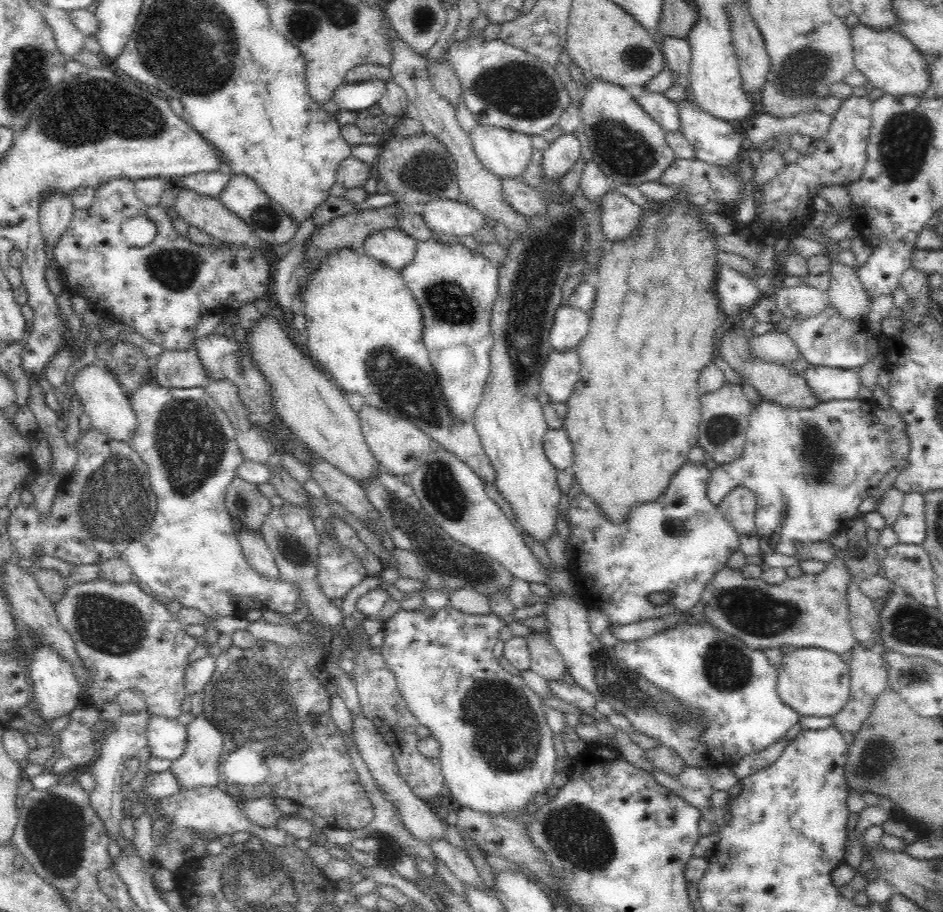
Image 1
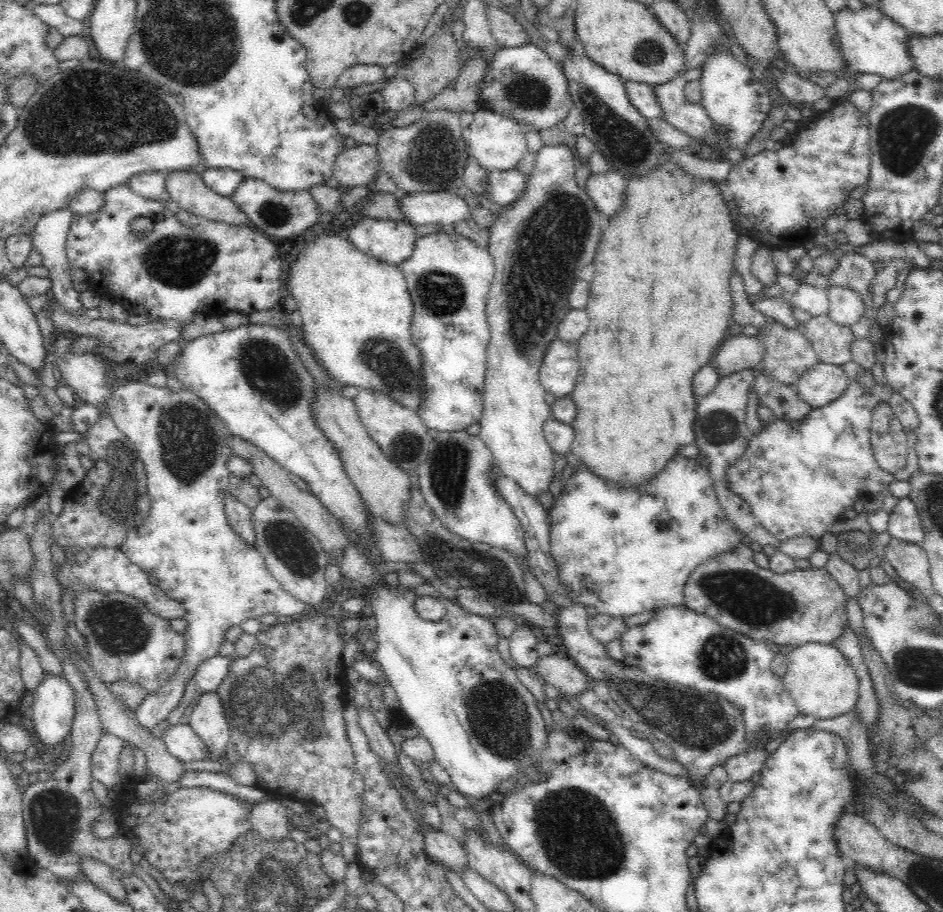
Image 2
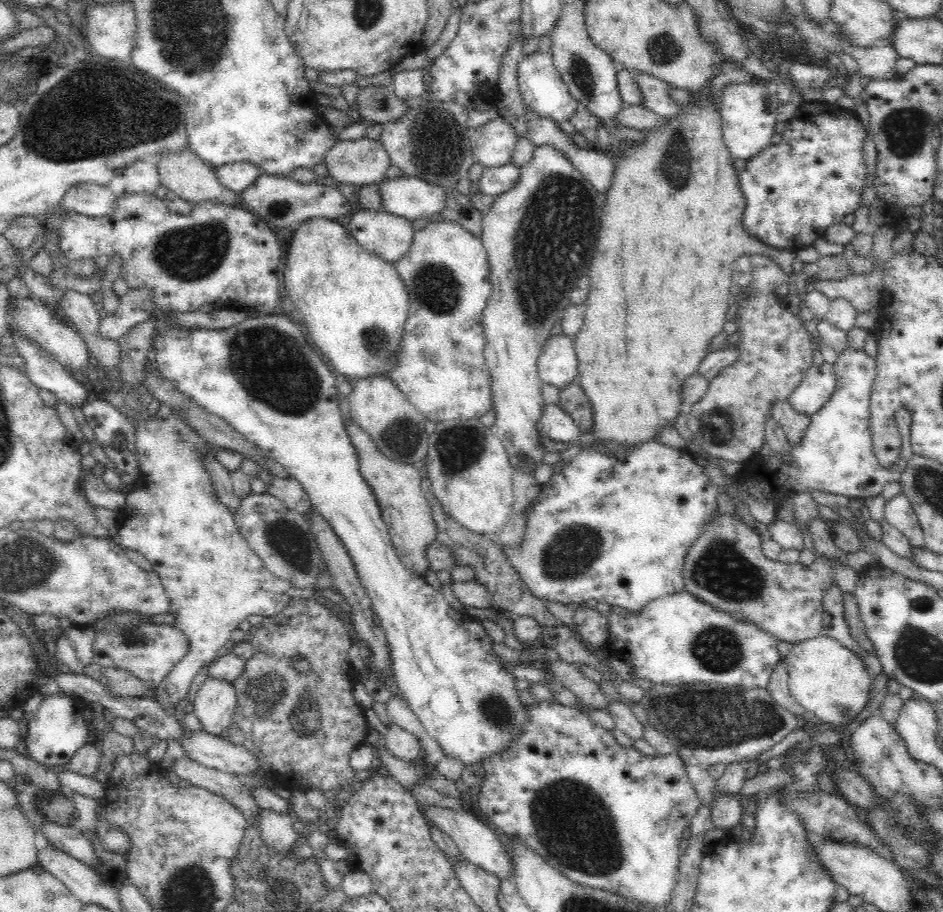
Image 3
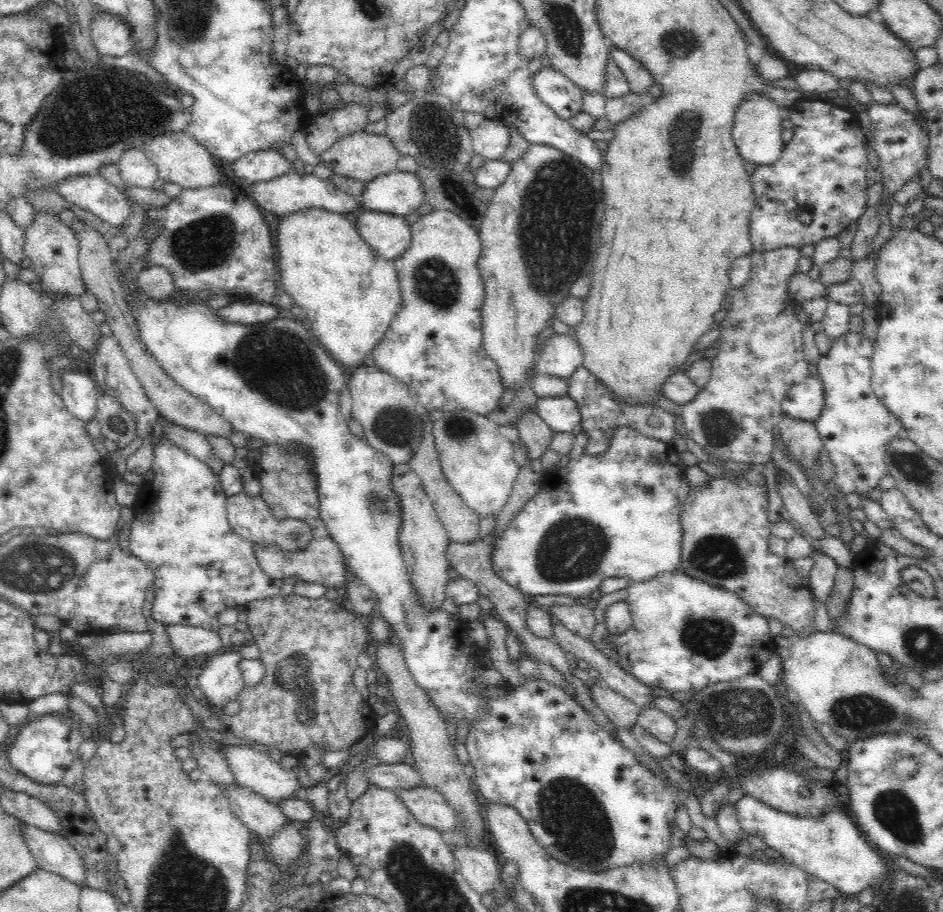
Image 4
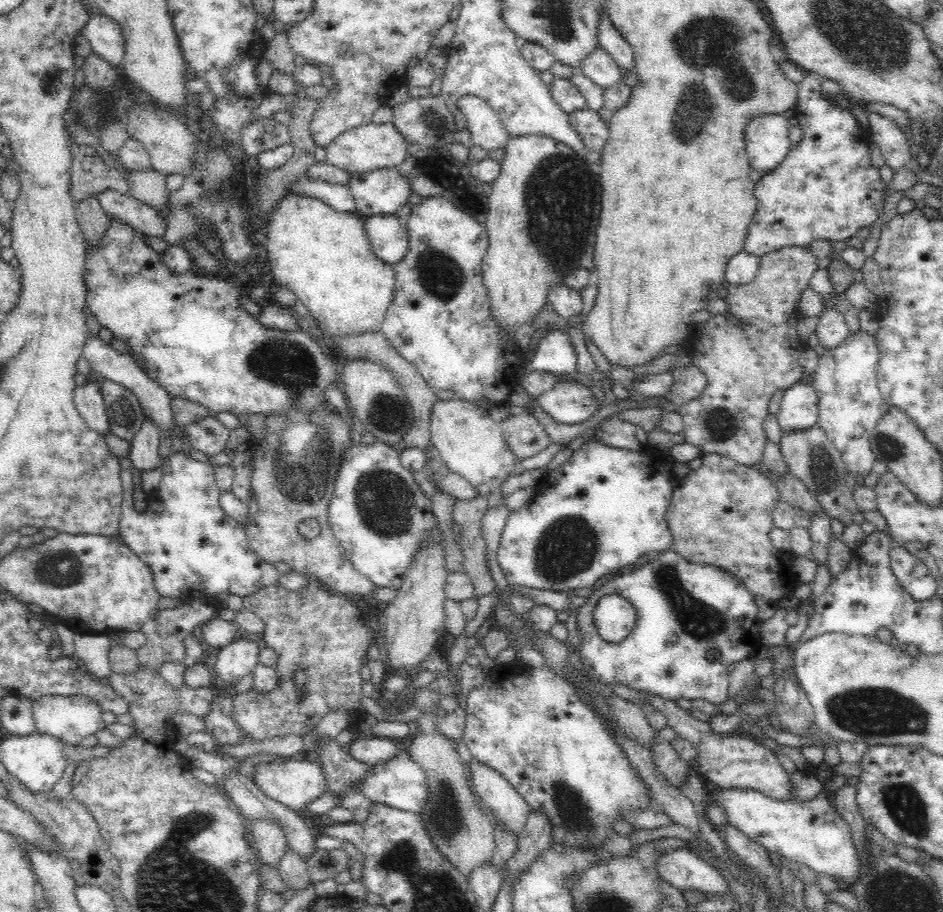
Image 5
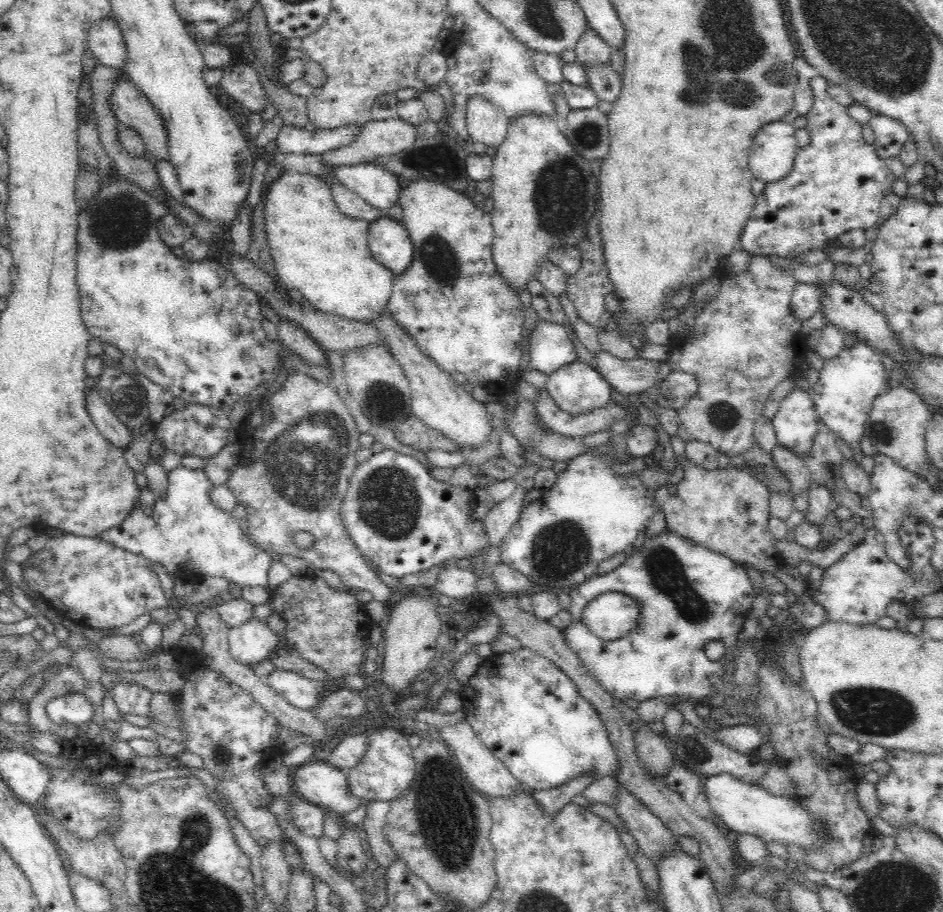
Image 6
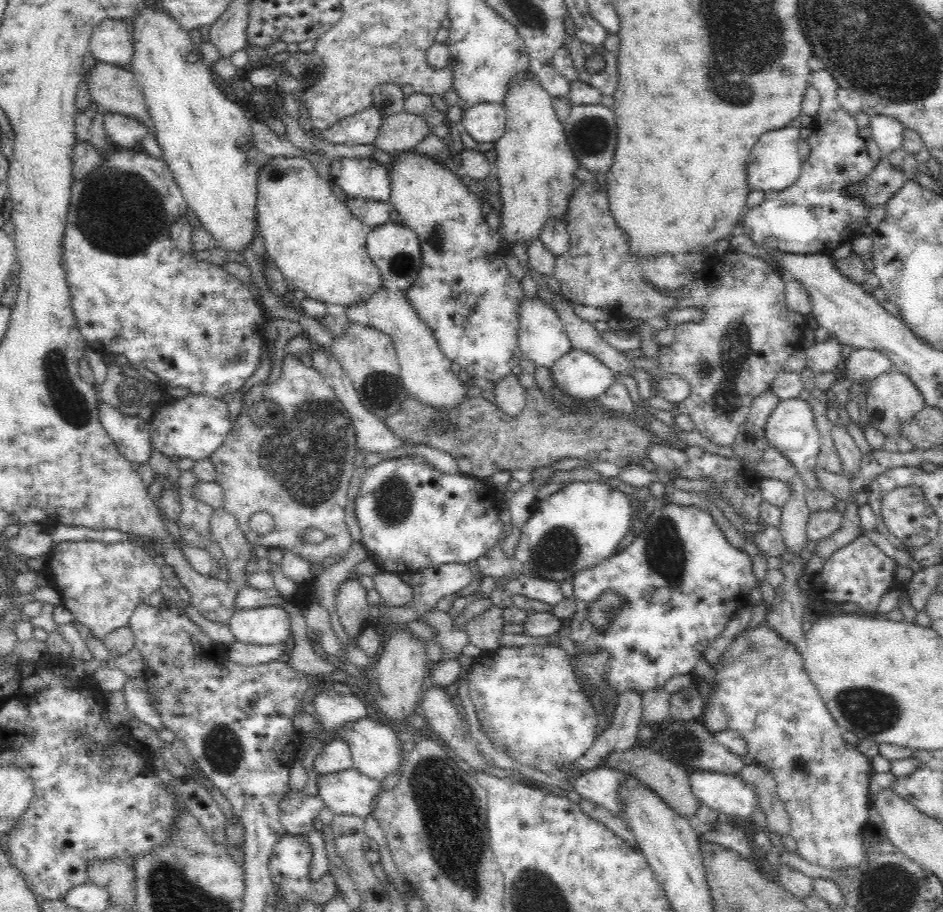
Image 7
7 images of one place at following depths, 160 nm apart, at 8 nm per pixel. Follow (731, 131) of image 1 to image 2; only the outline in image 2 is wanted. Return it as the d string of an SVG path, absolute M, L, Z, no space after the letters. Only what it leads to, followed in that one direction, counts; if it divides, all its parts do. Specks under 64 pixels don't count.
M700 67L692 69L653 87L661 104L665 122L684 132L690 140L700 141L704 146L718 150L722 138L717 132L716 123L710 119L700 103L691 103L684 97L684 84L690 80L698 80L700 69Z

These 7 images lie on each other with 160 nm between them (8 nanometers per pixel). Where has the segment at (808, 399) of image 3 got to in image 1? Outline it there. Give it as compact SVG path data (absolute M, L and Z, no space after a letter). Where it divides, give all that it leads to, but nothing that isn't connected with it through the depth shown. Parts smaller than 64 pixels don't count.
M809 365L804 375L819 402L858 398L861 378L857 369Z

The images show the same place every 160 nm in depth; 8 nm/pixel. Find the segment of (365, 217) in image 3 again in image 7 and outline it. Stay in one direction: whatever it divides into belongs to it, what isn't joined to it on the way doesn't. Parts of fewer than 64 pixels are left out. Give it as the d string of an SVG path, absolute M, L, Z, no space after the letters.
M392 221L372 227L367 234L367 253L380 269L380 274L386 282L394 282L400 291L406 290L422 269L420 245L416 233L407 226Z

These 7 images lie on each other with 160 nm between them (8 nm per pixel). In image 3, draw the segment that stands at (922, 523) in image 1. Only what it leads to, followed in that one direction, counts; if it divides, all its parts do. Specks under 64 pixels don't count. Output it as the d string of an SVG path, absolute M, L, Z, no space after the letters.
M903 493L892 498L885 507L885 522L896 528L910 544L922 548L924 544L923 531L917 514L908 498Z

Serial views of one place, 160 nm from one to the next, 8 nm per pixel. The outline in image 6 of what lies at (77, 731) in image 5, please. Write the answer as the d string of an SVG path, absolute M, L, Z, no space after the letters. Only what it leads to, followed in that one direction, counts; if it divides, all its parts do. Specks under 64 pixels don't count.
M84 693L60 695L51 698L44 706L54 724L81 724L93 721L95 706Z

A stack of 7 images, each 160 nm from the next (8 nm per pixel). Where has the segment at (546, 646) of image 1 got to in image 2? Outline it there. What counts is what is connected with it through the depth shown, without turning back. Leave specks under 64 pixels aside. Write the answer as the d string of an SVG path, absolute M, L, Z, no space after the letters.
M555 651L540 657L532 670L542 681L571 697L592 685L588 675L572 659Z

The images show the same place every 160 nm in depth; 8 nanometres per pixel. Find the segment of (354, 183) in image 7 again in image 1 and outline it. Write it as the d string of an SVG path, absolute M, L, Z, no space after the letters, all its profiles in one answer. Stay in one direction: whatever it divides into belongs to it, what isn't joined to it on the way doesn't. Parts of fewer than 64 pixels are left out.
M436 199L418 208L430 230L447 235L475 236L484 226L483 214L468 203Z

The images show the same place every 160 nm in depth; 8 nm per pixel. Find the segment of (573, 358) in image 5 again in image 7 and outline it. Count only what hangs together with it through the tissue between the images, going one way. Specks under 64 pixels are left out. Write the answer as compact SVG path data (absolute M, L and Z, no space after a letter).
M528 297L522 301L519 310L518 344L524 358L532 361L537 367L552 368L554 363L573 349L568 333L558 313L548 302Z

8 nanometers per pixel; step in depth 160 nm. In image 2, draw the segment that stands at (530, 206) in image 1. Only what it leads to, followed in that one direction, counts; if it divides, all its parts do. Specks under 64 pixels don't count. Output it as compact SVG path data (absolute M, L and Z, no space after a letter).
M518 168L509 171L489 171L487 196L492 203L509 207L522 196L526 179Z

